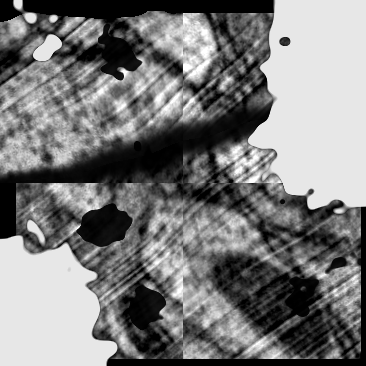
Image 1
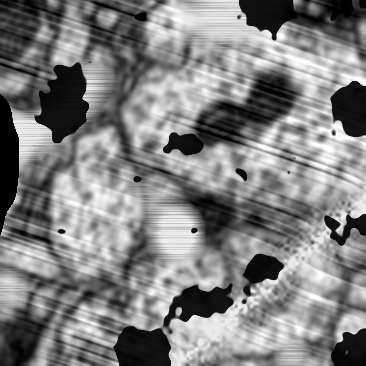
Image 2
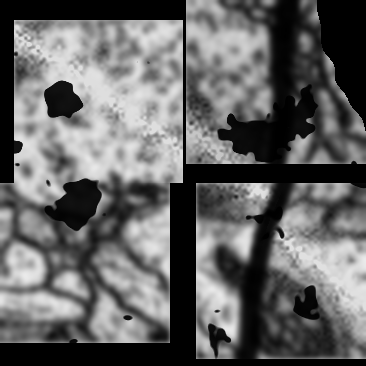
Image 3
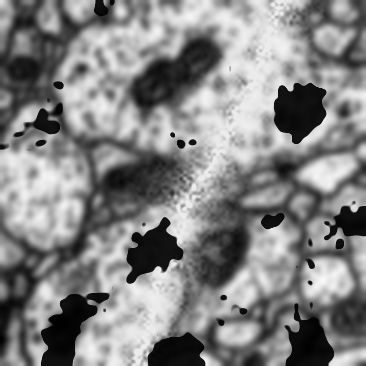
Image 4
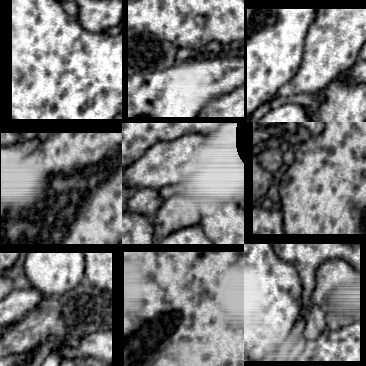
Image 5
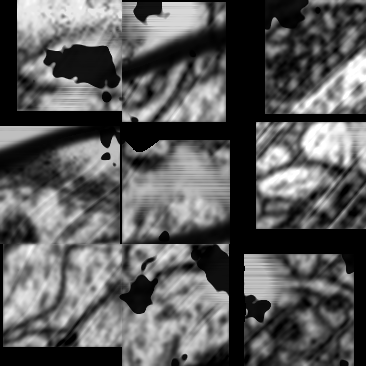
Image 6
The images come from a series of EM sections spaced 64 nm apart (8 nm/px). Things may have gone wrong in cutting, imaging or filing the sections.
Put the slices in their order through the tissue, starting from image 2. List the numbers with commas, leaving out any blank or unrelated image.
2, 4, 5, 6, 3, 1

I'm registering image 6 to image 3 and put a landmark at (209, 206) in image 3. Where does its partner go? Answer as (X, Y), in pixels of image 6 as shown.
(39, 177)

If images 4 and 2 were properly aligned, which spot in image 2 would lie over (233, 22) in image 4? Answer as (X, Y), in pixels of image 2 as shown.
(305, 73)

